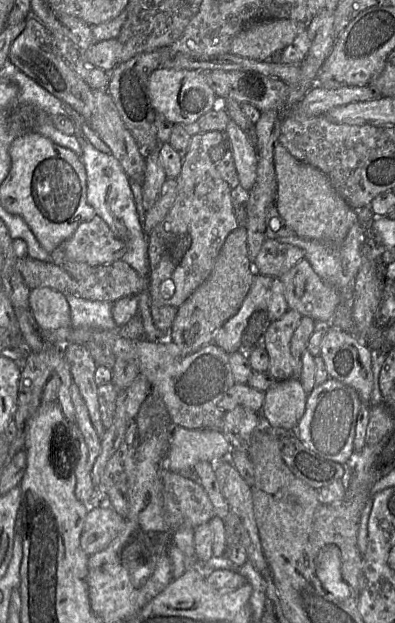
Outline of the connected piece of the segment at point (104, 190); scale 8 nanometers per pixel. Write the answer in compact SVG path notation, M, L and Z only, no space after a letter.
M78 129L75 135L81 148L81 161L86 170L88 203L110 227L113 234L126 245L126 252L121 260L129 264L140 276L147 276L148 266L148 236L143 231L143 226L136 208L134 195L130 186L130 178L127 176L118 160L110 153L103 153L97 150Z

